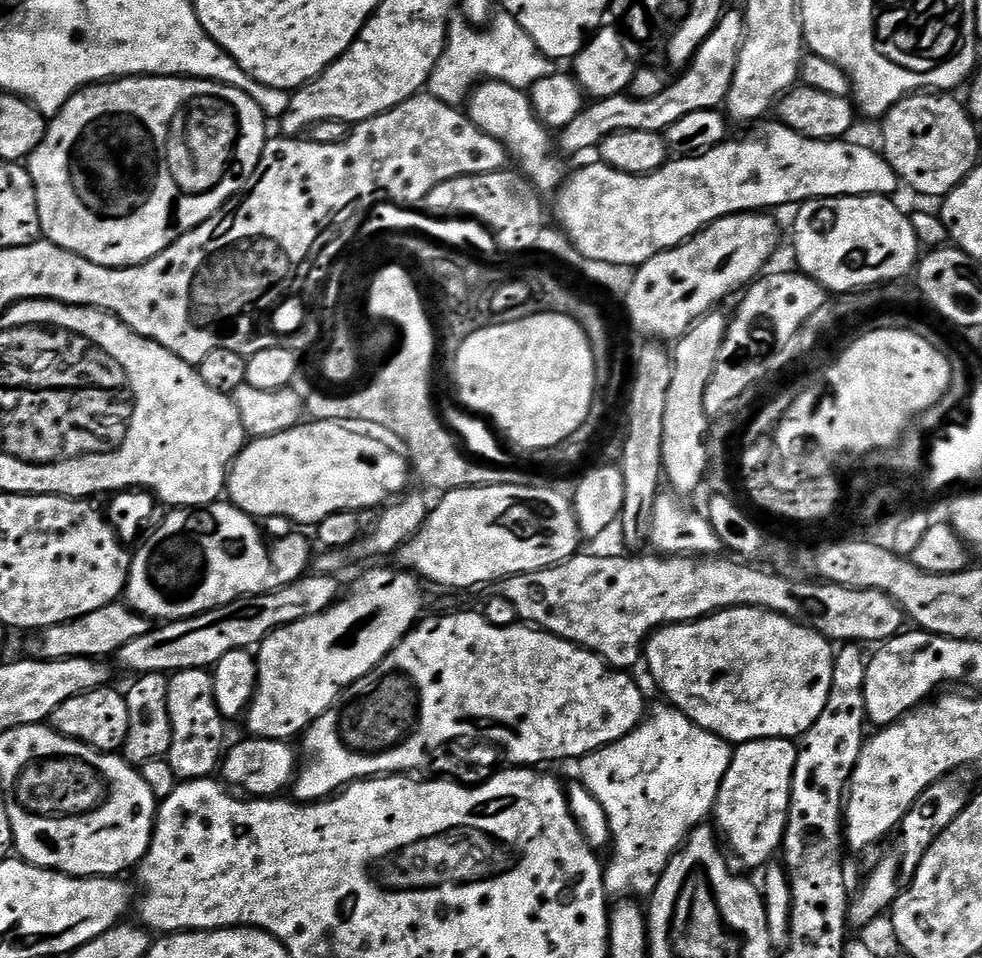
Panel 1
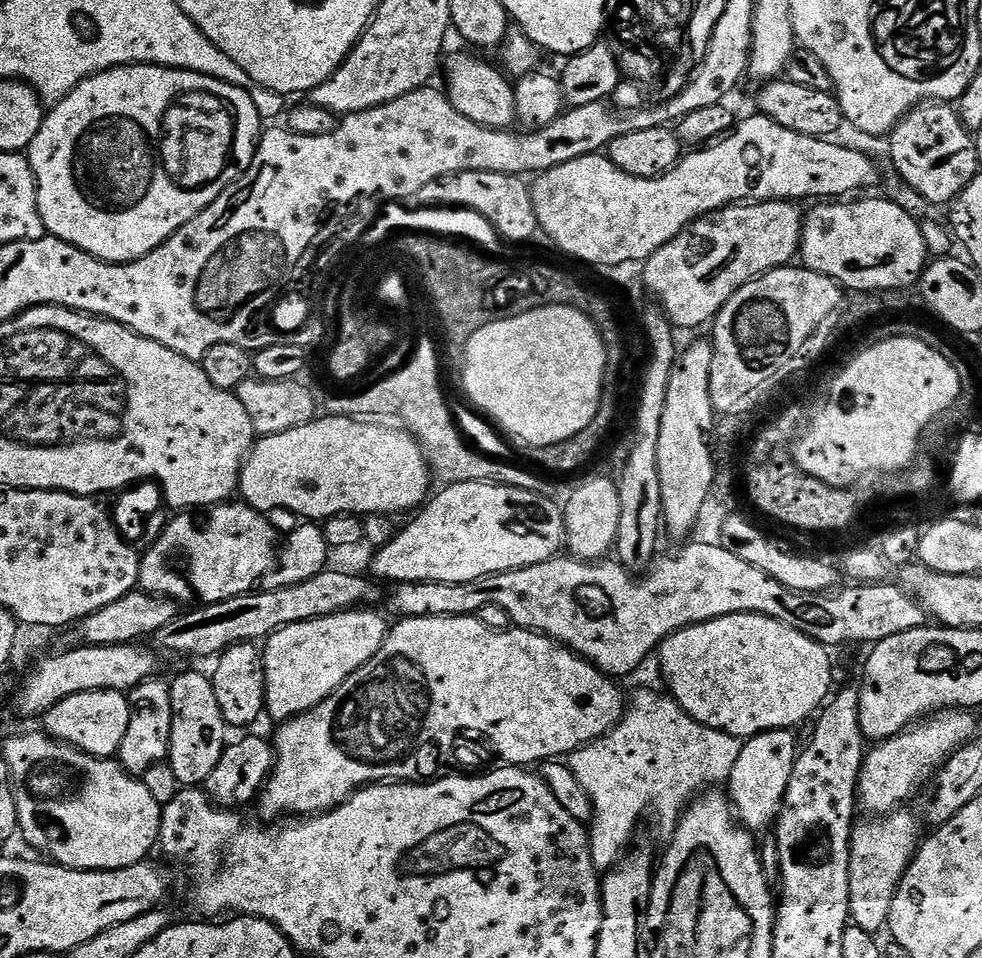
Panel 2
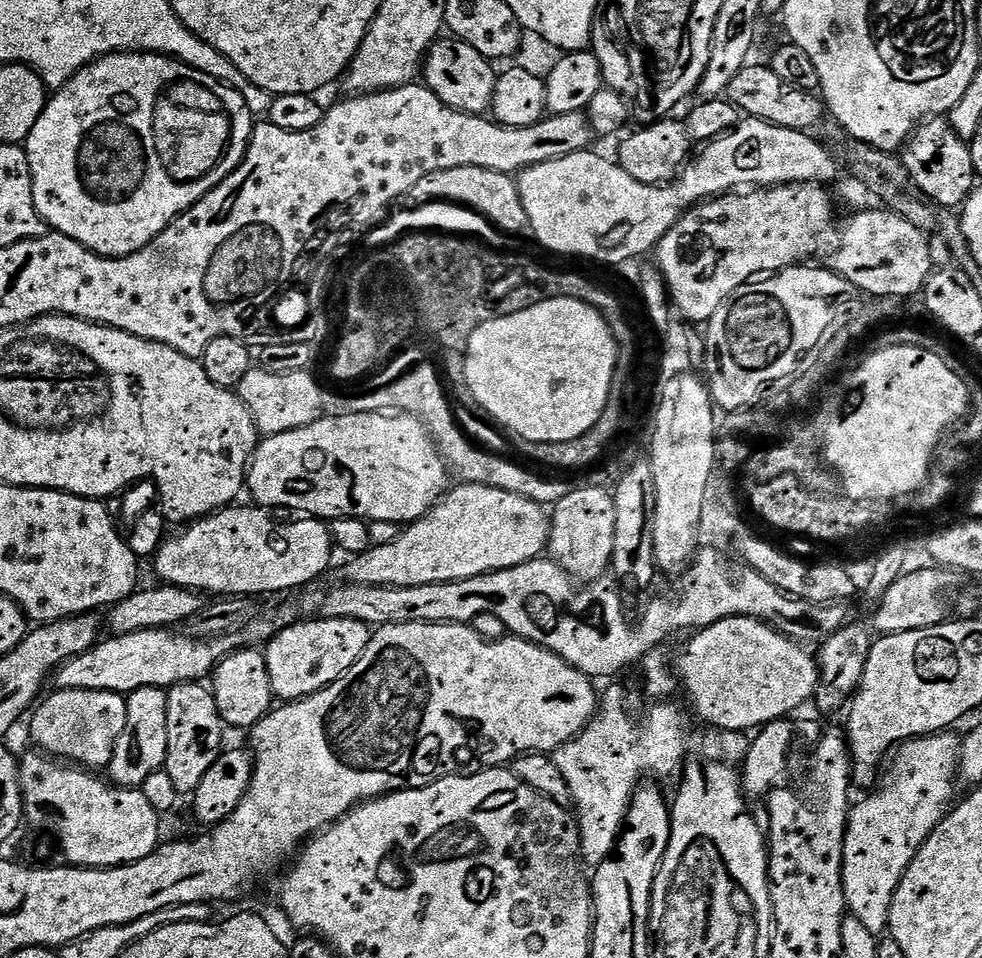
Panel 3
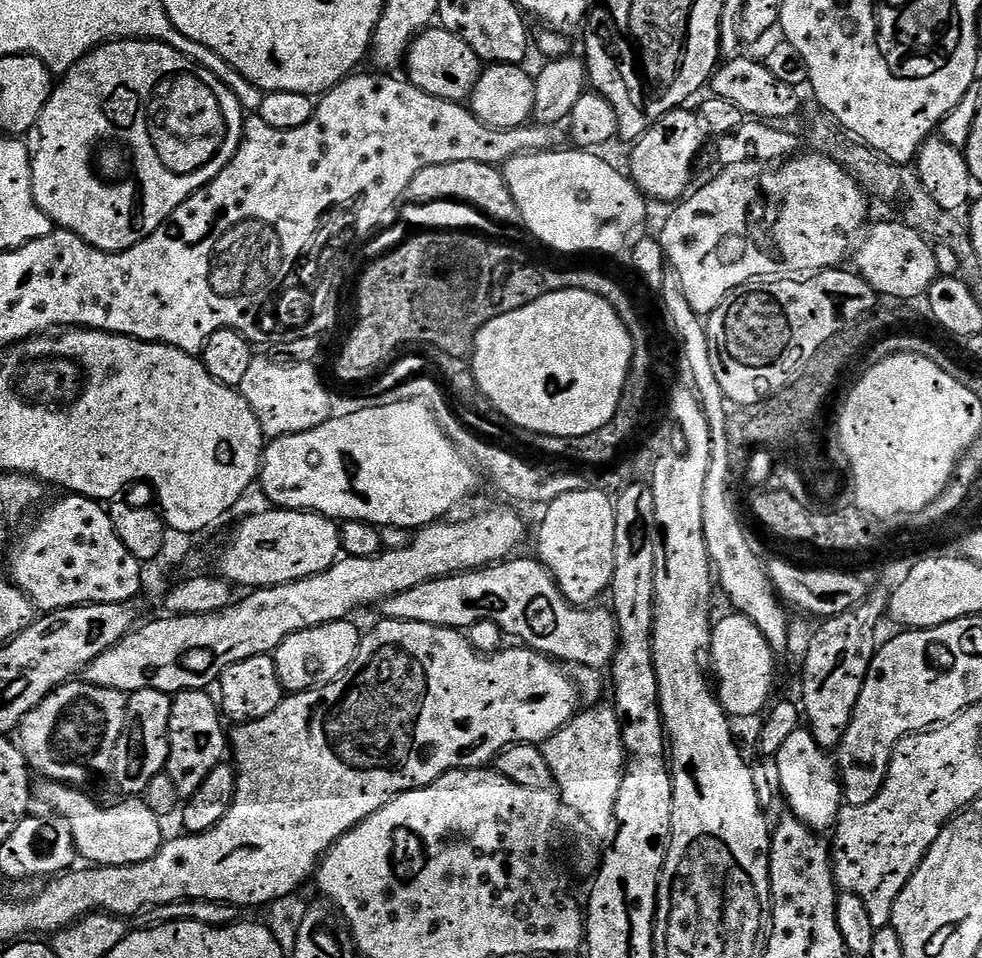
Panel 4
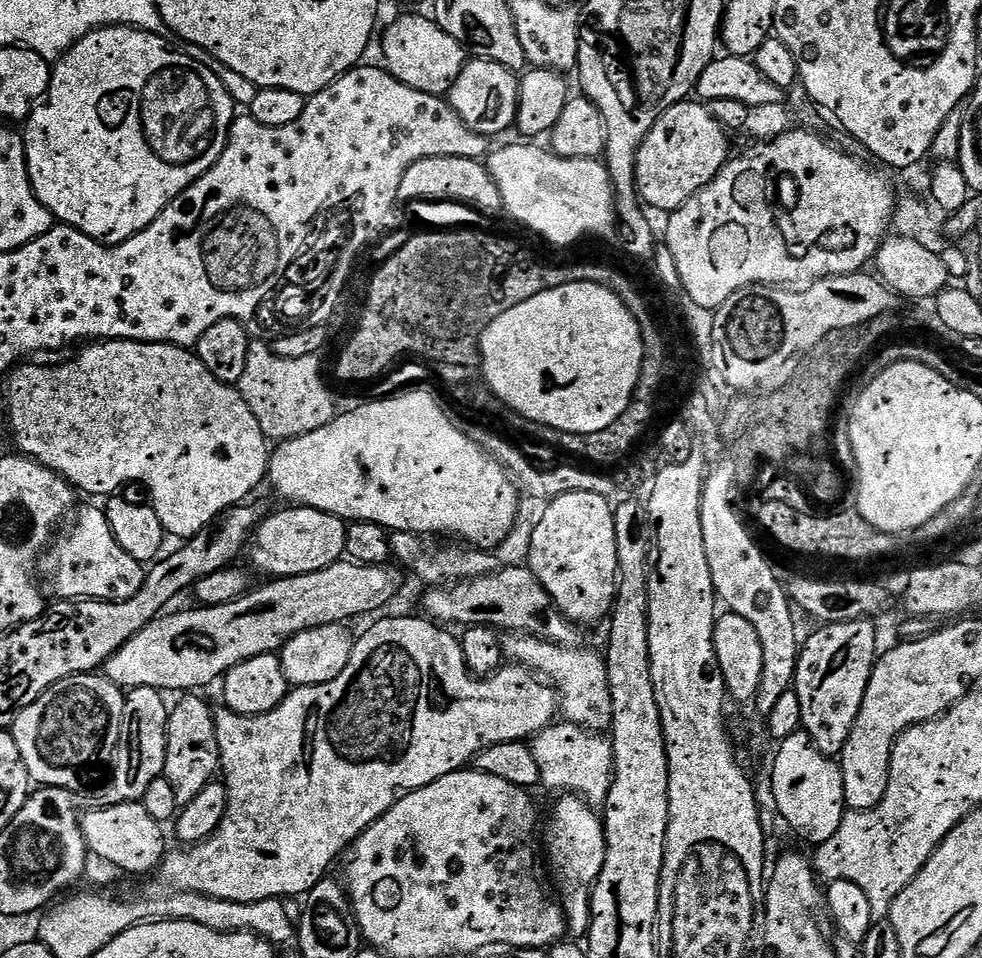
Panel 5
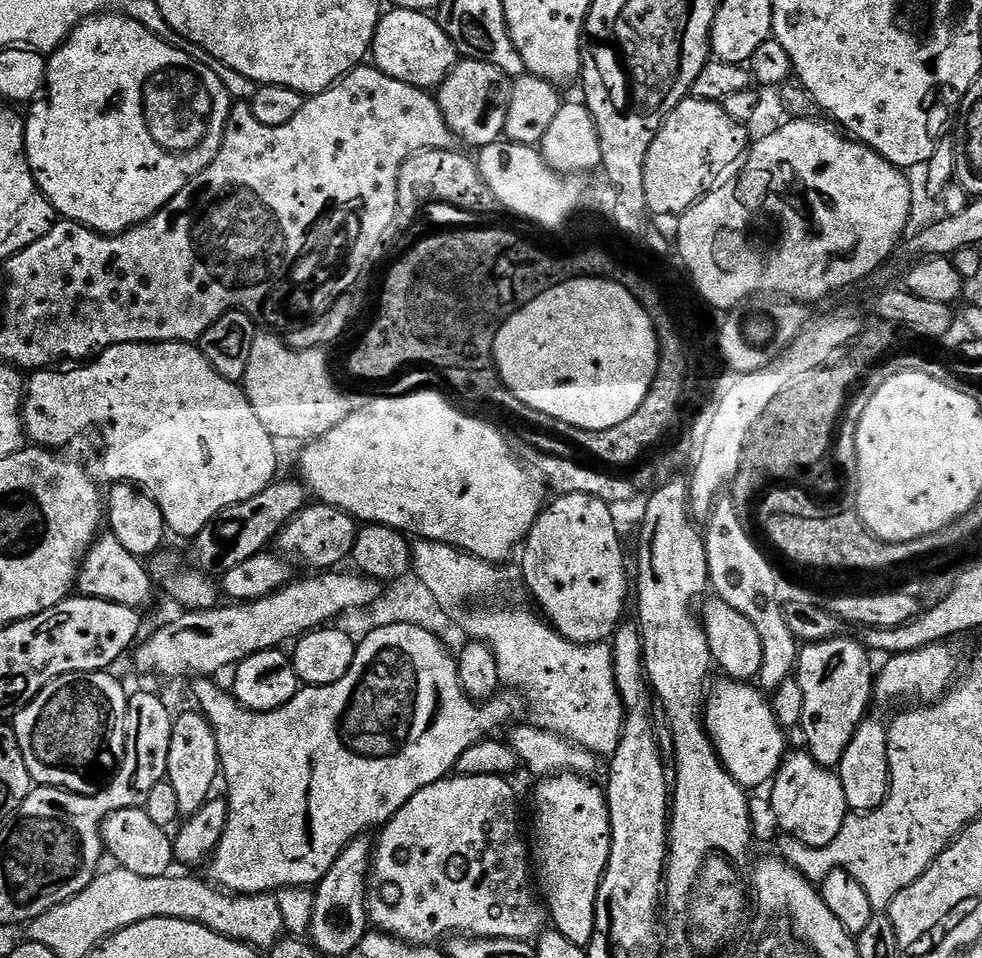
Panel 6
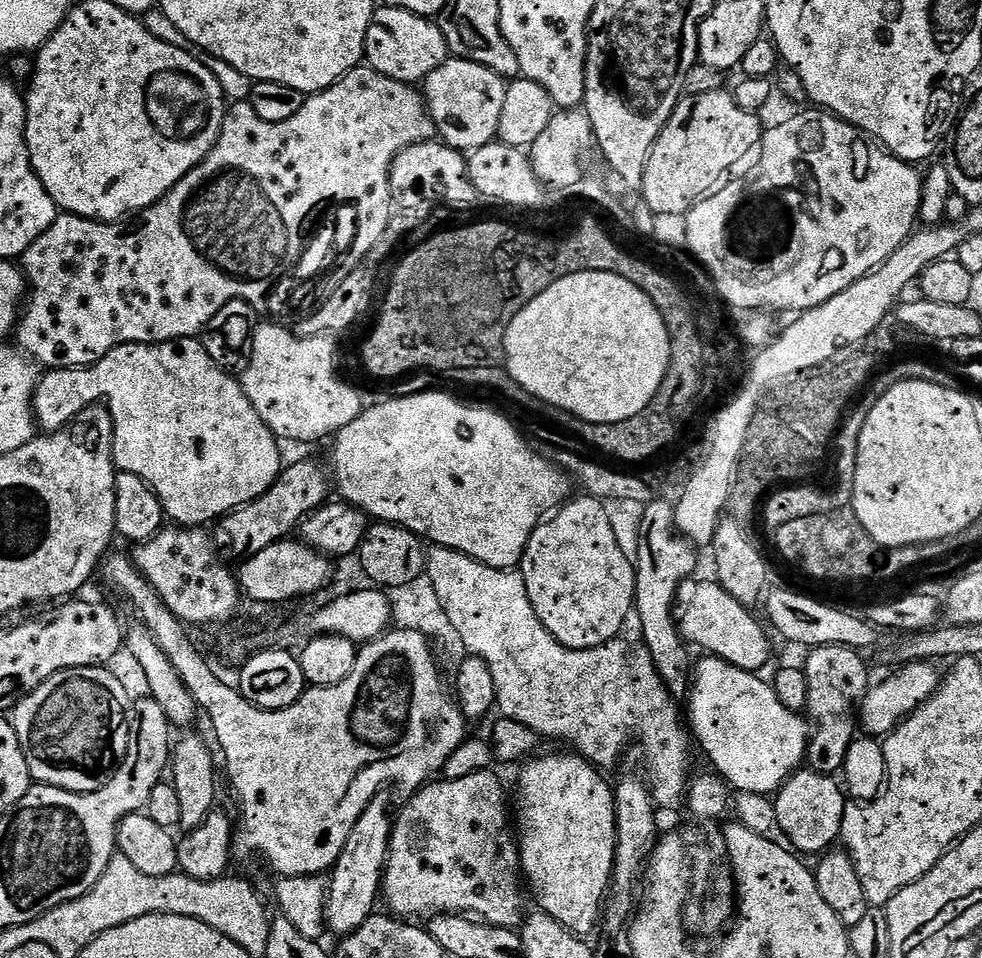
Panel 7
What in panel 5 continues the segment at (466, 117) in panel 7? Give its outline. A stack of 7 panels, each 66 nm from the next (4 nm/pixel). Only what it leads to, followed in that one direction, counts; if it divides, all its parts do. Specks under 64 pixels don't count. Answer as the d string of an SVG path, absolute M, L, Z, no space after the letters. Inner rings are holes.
M469 59L462 74L447 94L454 111L480 136L495 138L499 132L511 129L516 122L516 107L520 94L520 76L506 66L489 60Z

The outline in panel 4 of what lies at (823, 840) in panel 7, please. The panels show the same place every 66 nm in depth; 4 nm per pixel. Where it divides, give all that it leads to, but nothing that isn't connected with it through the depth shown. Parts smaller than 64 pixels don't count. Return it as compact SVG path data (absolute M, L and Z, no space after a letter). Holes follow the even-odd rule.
M807 727L794 730L782 742L782 750L774 757L776 776L780 779L780 792L788 803L788 808L795 819L813 830L831 829L840 817L842 807L842 785L840 773L835 759L815 741L815 736Z

